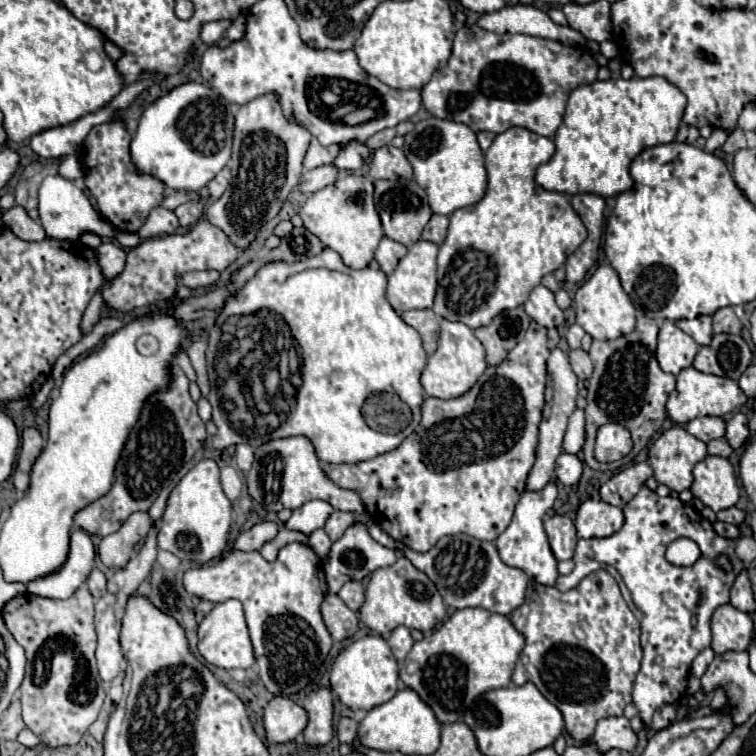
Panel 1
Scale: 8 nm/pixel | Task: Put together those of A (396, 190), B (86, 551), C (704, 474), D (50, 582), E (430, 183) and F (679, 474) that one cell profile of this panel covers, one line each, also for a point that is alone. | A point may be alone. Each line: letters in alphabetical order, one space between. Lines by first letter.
A
B D
C
E
F

